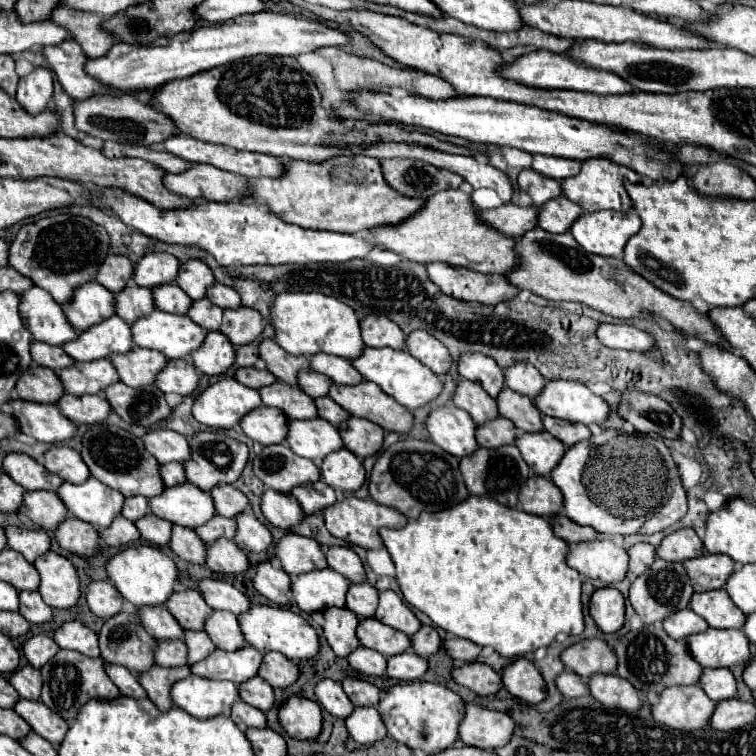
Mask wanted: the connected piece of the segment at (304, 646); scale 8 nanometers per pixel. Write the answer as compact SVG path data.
M252 604L250 610L238 618L238 622L240 622L246 644L258 650L276 650L276 652L282 652L290 660L308 660L318 654L320 642L318 642L316 630L302 616L286 608L268 606L268 604Z

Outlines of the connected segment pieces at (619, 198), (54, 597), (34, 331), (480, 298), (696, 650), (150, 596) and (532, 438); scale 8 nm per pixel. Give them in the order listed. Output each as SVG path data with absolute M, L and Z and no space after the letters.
M592 158L592 160L584 160L582 162L582 170L580 174L568 178L568 180L562 180L562 194L580 204L586 212L596 212L596 210L618 210L618 212L628 212L632 208L632 200L624 188L624 180L630 180L630 182L644 182L640 174L636 174L634 170L622 166L622 164L616 164L616 162L610 162L610 160L604 160L604 158Z
M52 550L34 562L40 574L38 592L52 608L70 608L80 598L80 580L72 562Z
M32 286L20 294L20 316L24 318L26 328L34 340L52 346L62 346L74 340L78 334L70 322L66 322L62 306L56 304L54 298L38 286Z
M442 262L428 264L428 276L444 294L466 302L498 304L516 298L520 292L500 274L480 274Z
M716 630L696 632L686 638L692 658L704 668L732 668L750 662L752 654L742 630Z
M130 546L126 550L120 550L106 562L106 570L110 582L122 594L122 598L132 602L136 608L164 604L174 592L174 584L178 580L178 570L172 558L154 546Z
M524 432L516 436L514 444L520 448L520 454L526 464L530 464L530 468L540 476L548 476L558 464L558 460L562 460L564 456L564 444L548 432Z

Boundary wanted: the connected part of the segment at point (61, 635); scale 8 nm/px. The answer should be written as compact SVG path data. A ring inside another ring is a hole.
M70 620L64 622L56 632L54 632L54 642L60 648L68 648L68 650L76 650L84 656L90 658L98 658L100 650L98 650L98 636L84 626L78 620Z

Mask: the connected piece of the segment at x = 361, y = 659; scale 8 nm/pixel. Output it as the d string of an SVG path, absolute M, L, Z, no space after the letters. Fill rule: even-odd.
M358 646L350 656L346 656L348 664L366 676L382 676L386 672L386 658L380 652L368 650L364 646Z

